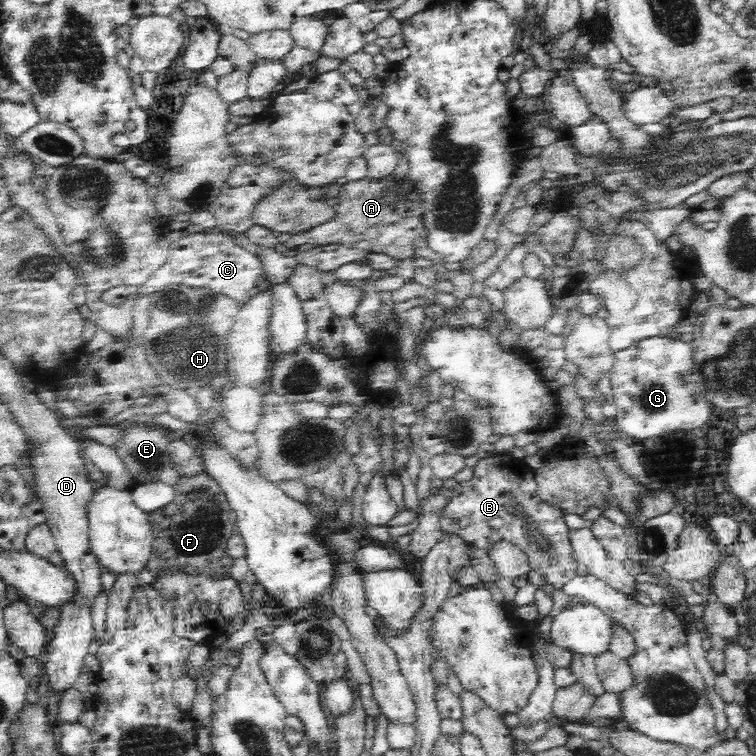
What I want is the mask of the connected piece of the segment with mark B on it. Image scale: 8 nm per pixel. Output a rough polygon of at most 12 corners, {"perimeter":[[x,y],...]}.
{"perimeter":[[510,452],[450,489],[440,526],[514,543],[554,589],[578,578],[562,509]]}

